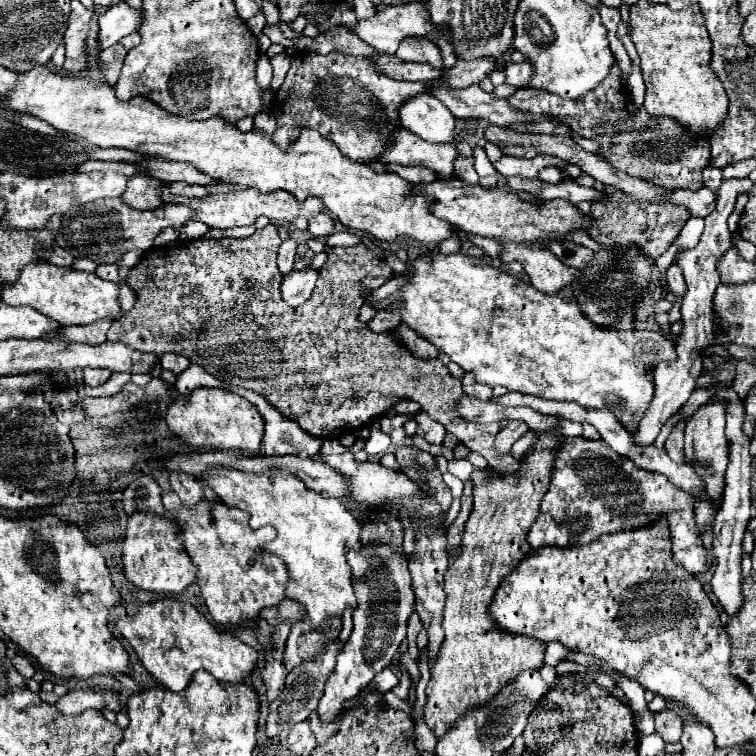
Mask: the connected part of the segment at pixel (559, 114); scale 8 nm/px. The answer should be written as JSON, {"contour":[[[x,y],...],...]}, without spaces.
{"contour":[[[615,66],[597,88],[577,100],[563,100],[545,90],[519,88],[509,98],[509,104],[527,112],[541,113],[551,120],[555,118],[579,136],[599,142],[599,156],[607,158],[617,170],[665,188],[701,188],[701,172],[709,164],[709,142],[701,138],[697,144],[689,144],[685,128],[679,130],[675,120],[649,118],[643,108],[635,108],[619,76],[621,72]]]}

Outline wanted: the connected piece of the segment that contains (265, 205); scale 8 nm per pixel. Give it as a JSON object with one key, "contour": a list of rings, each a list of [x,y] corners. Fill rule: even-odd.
{"contour":[[[255,188],[235,190],[235,192],[227,192],[227,194],[209,194],[205,198],[181,198],[181,196],[173,196],[173,194],[165,194],[163,200],[169,202],[169,204],[173,204],[173,202],[189,204],[197,212],[195,220],[201,220],[211,228],[249,226],[249,224],[255,224],[255,220],[259,216],[267,216],[273,224],[289,224],[289,222],[293,222],[297,218],[309,219],[325,209],[323,202],[316,197],[309,197],[301,202],[293,194],[289,194],[285,190],[263,194],[263,192],[257,192]]]}

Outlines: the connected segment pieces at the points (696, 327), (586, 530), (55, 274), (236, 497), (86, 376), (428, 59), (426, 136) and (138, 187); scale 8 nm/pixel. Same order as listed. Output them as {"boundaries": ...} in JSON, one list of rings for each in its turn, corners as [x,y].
{"boundaries":[[[[727,178],[723,180],[721,188],[717,190],[717,200],[715,200],[715,208],[709,216],[705,216],[705,230],[703,236],[699,240],[699,244],[691,250],[683,250],[675,254],[673,264],[677,264],[683,270],[685,282],[687,282],[687,294],[683,296],[683,304],[681,304],[681,320],[685,324],[677,346],[677,360],[671,364],[659,364],[655,368],[655,396],[651,400],[649,410],[645,412],[645,418],[639,422],[637,428],[637,436],[633,436],[633,440],[637,444],[653,444],[661,426],[689,400],[691,392],[695,390],[695,378],[703,372],[703,364],[701,364],[701,354],[699,350],[707,344],[713,342],[713,312],[711,312],[711,300],[715,294],[715,288],[719,284],[719,276],[715,270],[717,260],[723,256],[723,252],[731,246],[731,232],[727,230],[727,218],[733,212],[735,206],[735,198],[741,192],[749,192],[753,188],[753,182],[749,178]]],[[[559,436],[559,448],[553,456],[551,484],[543,496],[541,512],[549,512],[553,520],[563,526],[583,524],[583,532],[573,532],[571,536],[569,546],[573,548],[593,544],[601,534],[637,530],[665,520],[673,542],[673,562],[691,574],[707,570],[707,554],[693,520],[693,496],[671,484],[663,474],[637,468],[629,458],[617,454],[603,438],[587,440],[583,436]]],[[[49,262],[27,264],[15,284],[1,288],[1,300],[9,306],[31,306],[61,326],[83,326],[97,320],[117,320],[123,316],[119,304],[119,286],[115,282],[103,280],[93,272],[59,268]]],[[[233,468],[211,470],[203,478],[217,494],[217,498],[229,506],[235,506],[251,516],[251,528],[273,526],[277,538],[263,548],[281,556],[289,570],[289,582],[285,596],[305,606],[305,612],[313,624],[321,624],[329,618],[341,618],[347,608],[357,608],[351,568],[345,560],[345,548],[359,552],[361,524],[349,514],[337,498],[323,498],[319,492],[309,490],[297,476],[285,470],[273,470],[269,474],[243,474]]],[[[85,368],[83,370],[83,384],[97,388],[97,386],[105,384],[109,380],[109,376],[111,376],[111,372],[105,368]]],[[[427,38],[419,40],[403,40],[399,50],[395,52],[397,58],[407,60],[407,62],[419,62],[419,64],[429,64],[433,68],[443,68],[443,56],[437,44],[429,42]]],[[[435,96],[409,98],[401,110],[403,128],[421,136],[427,142],[445,144],[455,138],[455,116]]],[[[133,176],[121,198],[131,208],[153,210],[153,208],[163,206],[163,200],[161,200],[163,188],[165,184],[161,180],[153,180],[149,176]]]]}

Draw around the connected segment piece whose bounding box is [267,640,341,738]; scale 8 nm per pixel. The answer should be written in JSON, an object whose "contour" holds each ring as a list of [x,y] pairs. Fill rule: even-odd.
{"contour":[[[333,640],[331,644],[327,644],[325,652],[321,652],[313,662],[301,664],[289,672],[285,692],[277,700],[273,700],[269,706],[269,716],[267,716],[267,736],[269,738],[277,734],[277,728],[281,722],[303,722],[317,708],[317,702],[323,696],[323,686],[335,668],[335,656],[339,654],[339,650],[341,650],[341,644],[337,640]]]}

